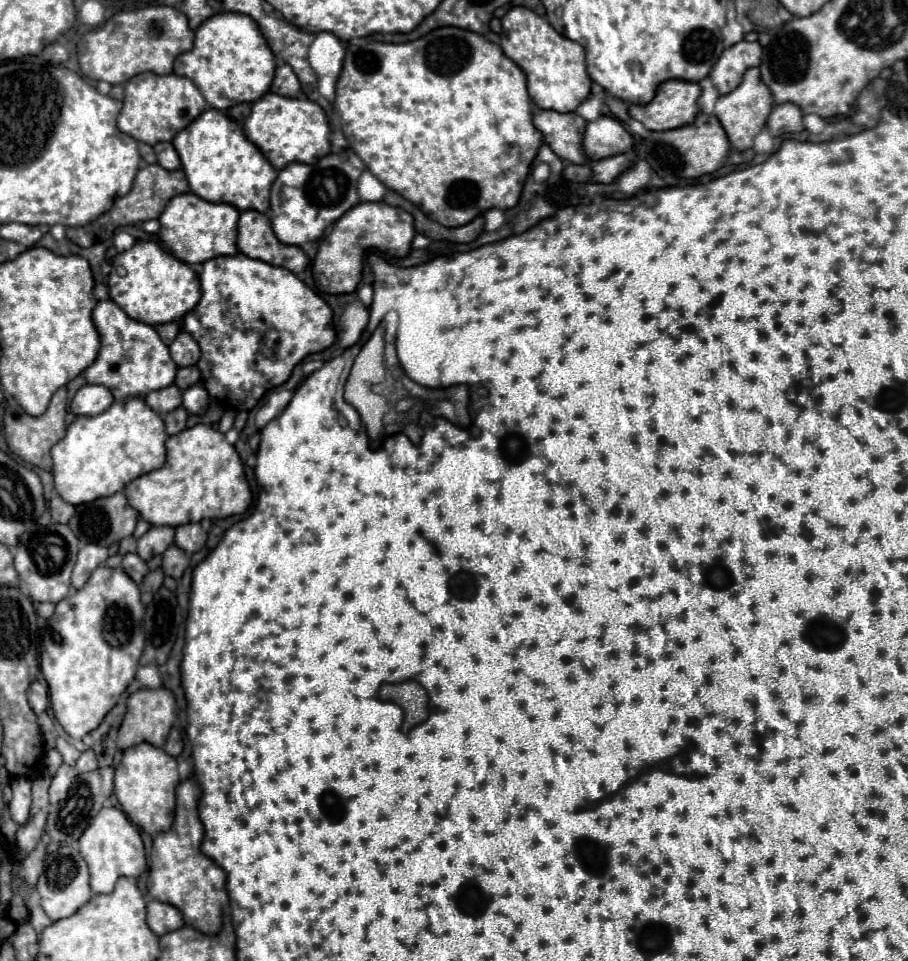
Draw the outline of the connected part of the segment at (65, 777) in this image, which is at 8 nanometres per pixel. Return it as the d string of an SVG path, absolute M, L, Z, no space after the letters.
M62 763L60 769L58 769L58 773L56 773L54 779L52 779L52 785L50 785L50 803L52 803L52 805L64 801L64 795L68 795L68 789L72 787L74 779L76 779L74 767Z

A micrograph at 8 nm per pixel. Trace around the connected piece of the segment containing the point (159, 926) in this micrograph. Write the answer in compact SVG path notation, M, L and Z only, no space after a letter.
M150 901L148 903L148 927L154 935L166 935L168 931L176 931L176 927L182 927L184 919L180 911L168 903Z

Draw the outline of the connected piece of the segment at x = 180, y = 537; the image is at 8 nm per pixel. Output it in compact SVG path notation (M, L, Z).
M200 523L180 525L180 527L176 527L174 543L176 543L176 547L184 547L184 551L188 551L188 555L192 555L192 553L204 549L206 533L202 531Z

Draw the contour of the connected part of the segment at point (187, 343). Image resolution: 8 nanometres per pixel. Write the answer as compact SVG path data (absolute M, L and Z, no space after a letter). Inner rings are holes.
M182 331L170 345L170 355L178 367L192 367L200 359L200 347L186 331Z

